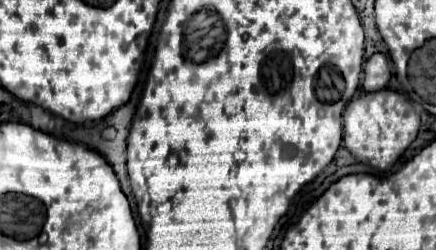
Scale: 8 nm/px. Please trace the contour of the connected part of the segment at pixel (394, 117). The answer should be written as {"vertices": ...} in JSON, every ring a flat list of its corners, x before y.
{"vertices":[[382,89,376,93,362,93,352,99,344,109,344,147,362,163,378,171,386,171,416,139,420,129,420,115,414,113,412,103,392,91]]}

